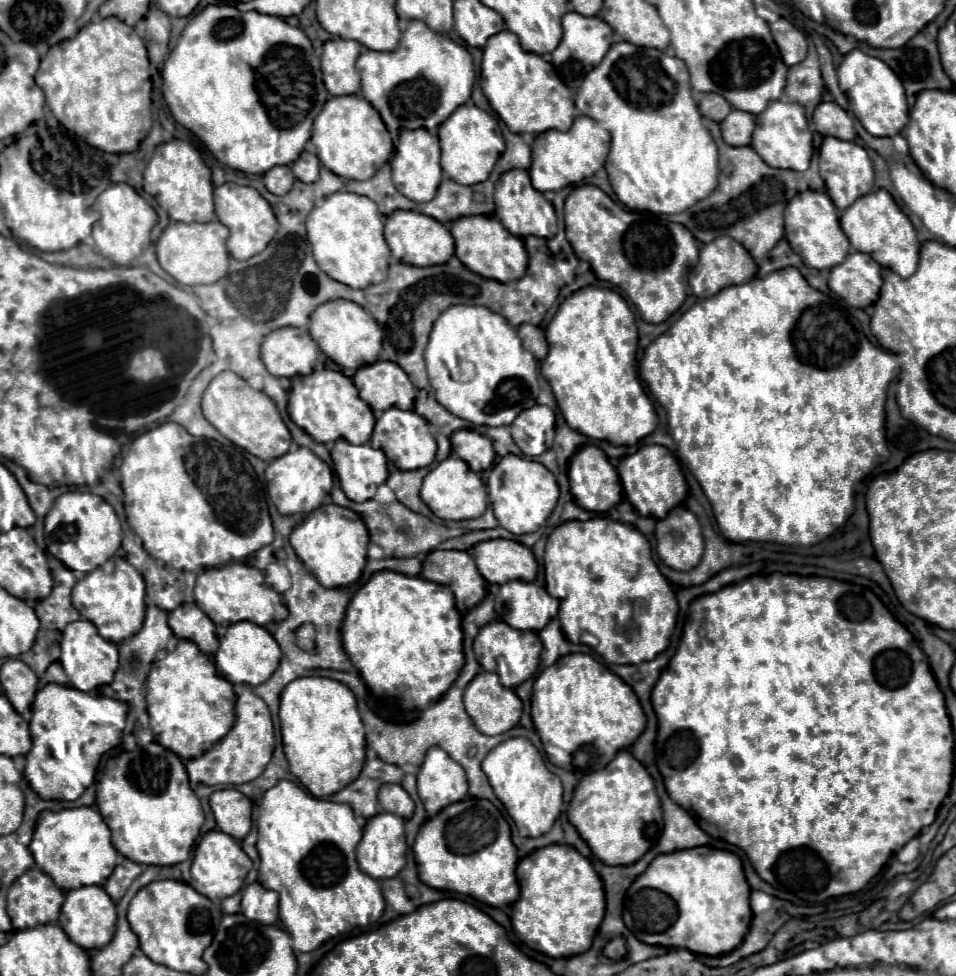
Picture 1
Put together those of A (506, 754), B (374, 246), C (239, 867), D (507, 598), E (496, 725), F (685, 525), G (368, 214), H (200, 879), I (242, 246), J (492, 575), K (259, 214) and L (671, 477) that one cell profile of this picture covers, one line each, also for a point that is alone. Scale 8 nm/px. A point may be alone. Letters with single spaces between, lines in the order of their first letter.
A
B G
C H
D
E
F
I K
J
L

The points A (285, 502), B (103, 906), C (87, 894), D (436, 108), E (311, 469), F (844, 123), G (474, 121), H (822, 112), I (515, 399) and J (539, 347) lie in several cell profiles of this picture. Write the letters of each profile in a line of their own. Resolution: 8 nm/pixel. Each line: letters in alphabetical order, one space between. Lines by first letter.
A E
B C
D
F H
G
I
J

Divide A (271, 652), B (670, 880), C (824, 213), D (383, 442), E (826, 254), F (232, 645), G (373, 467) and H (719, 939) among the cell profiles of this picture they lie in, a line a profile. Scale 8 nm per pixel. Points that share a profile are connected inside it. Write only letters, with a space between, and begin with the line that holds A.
A F
B H
C E
D
G

